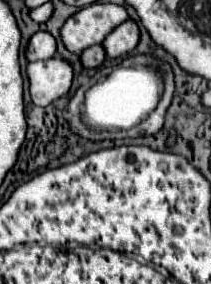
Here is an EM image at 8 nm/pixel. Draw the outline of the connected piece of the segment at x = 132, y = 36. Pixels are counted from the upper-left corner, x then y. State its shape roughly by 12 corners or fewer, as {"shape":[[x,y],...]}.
{"shape":[[135,20],[119,24],[103,42],[109,58],[121,58],[139,44]]}

